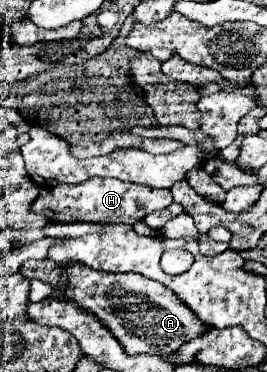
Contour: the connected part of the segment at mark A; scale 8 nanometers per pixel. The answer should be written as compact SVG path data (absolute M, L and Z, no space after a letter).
M25 260L19 272L31 280L39 278L47 284L57 284L61 274L69 278L67 296L81 304L83 310L95 314L111 334L121 342L127 354L157 354L169 356L187 340L205 332L205 324L193 316L193 312L163 284L149 280L141 274L107 274L99 270L91 270L83 264L71 264L67 272L51 260Z

